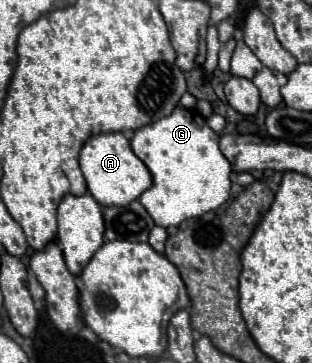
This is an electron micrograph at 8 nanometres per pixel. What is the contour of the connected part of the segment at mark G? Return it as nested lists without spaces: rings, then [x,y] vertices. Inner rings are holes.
[[[178,105],[170,115],[136,129],[130,145],[152,175],[152,187],[140,195],[140,203],[156,225],[172,227],[184,219],[200,217],[230,197],[232,167],[218,149],[218,135],[198,111]]]

